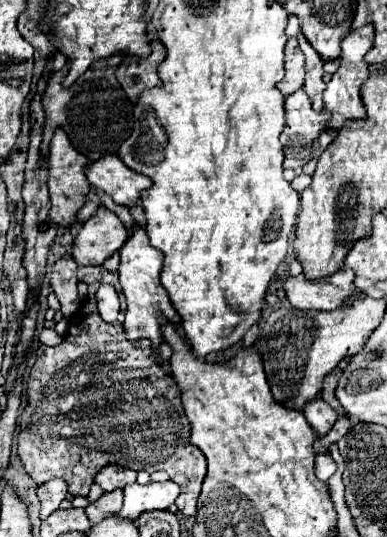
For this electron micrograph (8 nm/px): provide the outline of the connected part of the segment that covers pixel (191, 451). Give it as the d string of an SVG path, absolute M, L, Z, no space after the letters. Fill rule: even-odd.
M93 292L87 296L81 312L71 320L61 344L41 344L37 348L37 360L27 380L27 406L21 414L17 454L27 474L37 484L51 478L63 478L73 496L87 496L97 470L105 464L121 464L135 472L155 472L155 466L163 466L171 480L181 486L181 494L177 498L179 512L195 516L207 462L203 452L189 442L191 426L183 414L179 386L153 358L153 348L149 344L133 344L125 338L123 314L117 322L105 324L97 314L95 300L91 296Z

